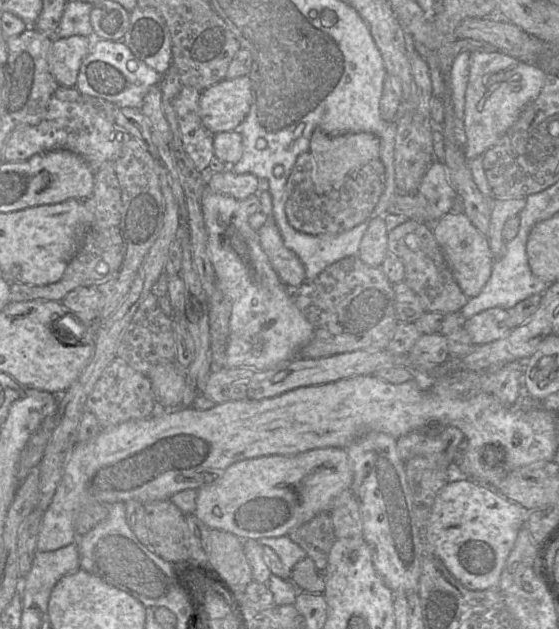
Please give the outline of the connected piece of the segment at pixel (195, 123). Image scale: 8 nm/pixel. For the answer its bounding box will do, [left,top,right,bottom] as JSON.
[174,86,214,174]

